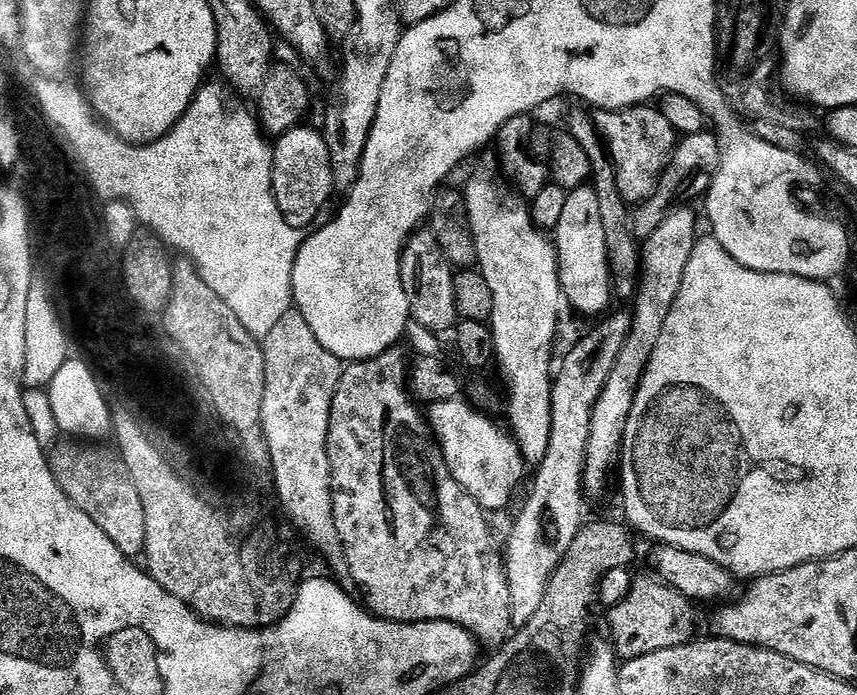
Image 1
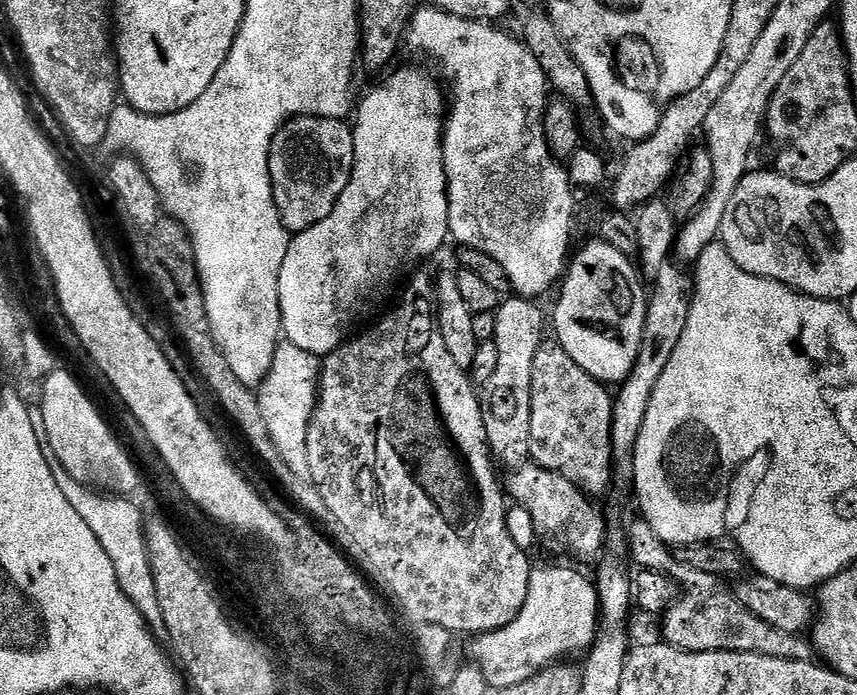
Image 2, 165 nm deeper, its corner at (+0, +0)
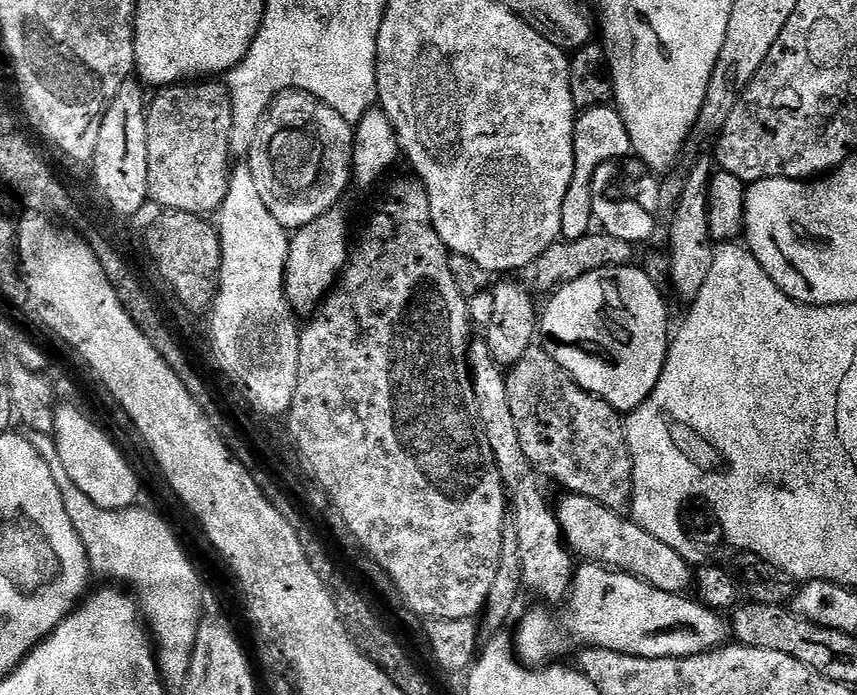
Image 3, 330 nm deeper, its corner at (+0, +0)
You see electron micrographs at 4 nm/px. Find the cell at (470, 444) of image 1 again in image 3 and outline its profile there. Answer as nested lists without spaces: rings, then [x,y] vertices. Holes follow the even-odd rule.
[[[564,494],[560,504],[558,500],[558,515],[564,537],[577,557],[629,572],[666,594],[682,596],[693,591],[694,568],[689,560],[627,515],[575,494]]]

